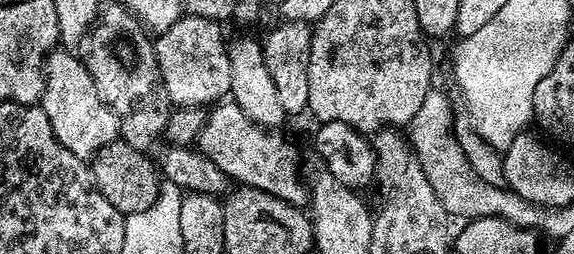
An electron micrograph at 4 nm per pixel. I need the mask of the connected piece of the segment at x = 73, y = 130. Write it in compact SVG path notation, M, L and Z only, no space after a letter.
M65 48L51 50L46 55L44 73L46 87L40 99L42 111L48 116L48 124L52 124L52 132L56 132L56 140L60 140L72 156L90 160L100 152L100 148L119 141L116 116L112 108L100 100L100 92L96 92L96 84L86 63L77 53Z

